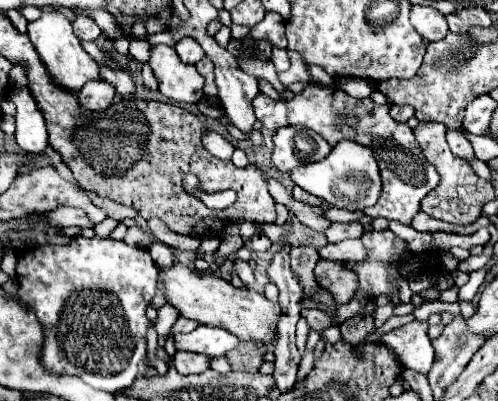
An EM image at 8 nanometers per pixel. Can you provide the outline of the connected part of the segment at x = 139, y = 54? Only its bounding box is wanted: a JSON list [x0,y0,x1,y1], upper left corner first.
[129,39,150,63]

